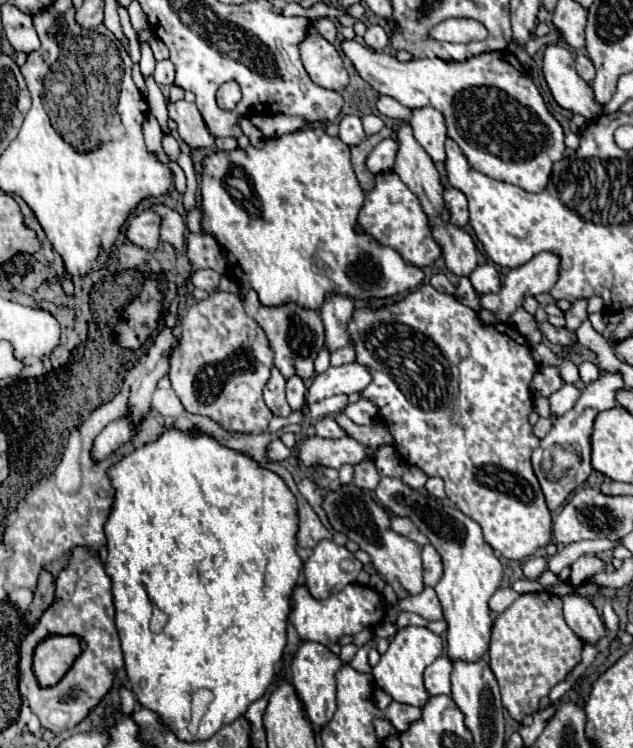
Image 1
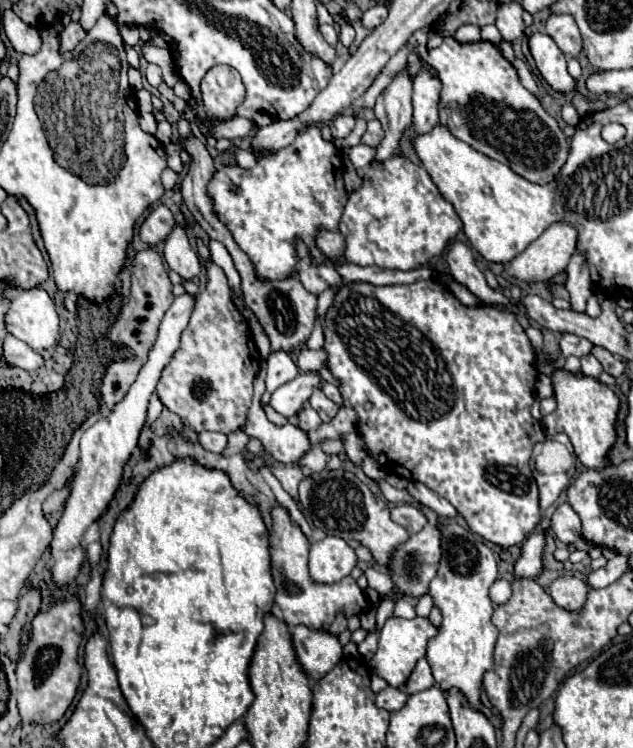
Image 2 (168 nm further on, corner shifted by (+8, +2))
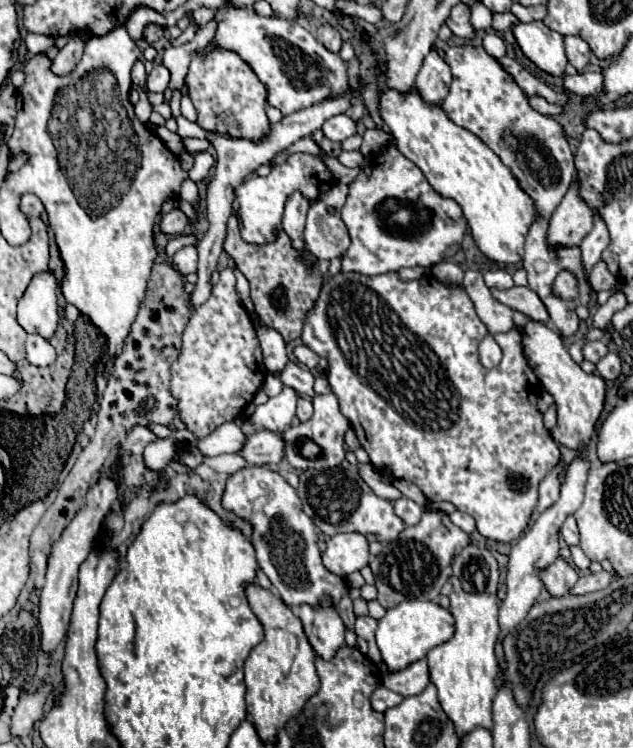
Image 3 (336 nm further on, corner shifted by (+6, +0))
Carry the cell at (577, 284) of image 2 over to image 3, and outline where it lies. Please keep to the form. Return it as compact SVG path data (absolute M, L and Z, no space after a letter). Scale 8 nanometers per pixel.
M598 219L594 223L594 229L584 237L584 241L580 243L580 251L582 251L582 267L584 267L584 275L586 279L590 279L590 271L594 267L594 263L598 263L602 251L606 249L606 245L610 243L608 231L604 227L604 221Z

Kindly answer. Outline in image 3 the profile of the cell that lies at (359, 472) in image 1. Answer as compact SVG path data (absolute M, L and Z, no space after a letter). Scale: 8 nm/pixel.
M288 363L286 369L278 375L282 379L284 385L296 389L298 393L304 393L308 397L316 397L316 391L314 391L314 375L308 371L308 369L302 369L300 365L296 363Z

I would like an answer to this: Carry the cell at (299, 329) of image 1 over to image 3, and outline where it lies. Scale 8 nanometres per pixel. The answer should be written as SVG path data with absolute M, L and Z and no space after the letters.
M230 215L228 223L226 223L224 251L234 259L236 267L250 281L252 301L254 301L256 315L260 317L260 321L266 327L276 329L284 337L286 343L300 339L302 327L306 323L306 315L314 309L314 303L318 301L318 295L322 289L322 277L328 269L328 261L318 261L316 269L308 271L308 267L304 263L300 263L298 253L292 249L290 239L284 231L280 231L278 239L270 245L244 243L240 237L240 231L238 231L236 215Z

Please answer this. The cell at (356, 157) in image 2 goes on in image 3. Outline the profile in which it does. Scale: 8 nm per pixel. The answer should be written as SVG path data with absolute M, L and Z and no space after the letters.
M342 151L338 161L346 167L360 167L364 163L364 155L360 151Z

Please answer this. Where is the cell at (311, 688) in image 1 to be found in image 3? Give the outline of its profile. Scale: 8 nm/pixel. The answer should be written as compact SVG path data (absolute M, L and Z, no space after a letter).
M328 603L326 609L316 609L310 605L302 605L294 609L294 615L300 617L304 625L304 633L314 649L314 653L322 659L332 659L340 647L344 647L346 627L338 615L338 611Z

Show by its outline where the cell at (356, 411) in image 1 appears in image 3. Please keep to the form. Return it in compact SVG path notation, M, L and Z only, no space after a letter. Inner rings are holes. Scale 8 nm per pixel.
M318 395L314 399L314 415L306 421L306 423L300 423L296 427L288 427L284 431L284 439L286 439L286 461L294 467L294 469L300 469L300 471L306 471L306 469L324 469L324 467L336 467L342 463L346 451L344 451L344 433L350 429L350 421L340 413L338 409L338 403L334 399L330 399L330 395ZM300 439L312 439L314 443L318 443L322 447L322 455L320 459L316 461L310 461L310 459L304 459L298 451L298 441Z

